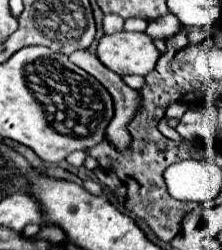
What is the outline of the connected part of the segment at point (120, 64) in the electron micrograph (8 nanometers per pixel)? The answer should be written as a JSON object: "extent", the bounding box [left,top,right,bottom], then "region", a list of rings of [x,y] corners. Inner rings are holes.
{"extent":[97,31,159,75],"region":[[[119,31],[99,39],[97,57],[105,67],[119,75],[147,75],[155,69],[159,51],[145,33]]]}

